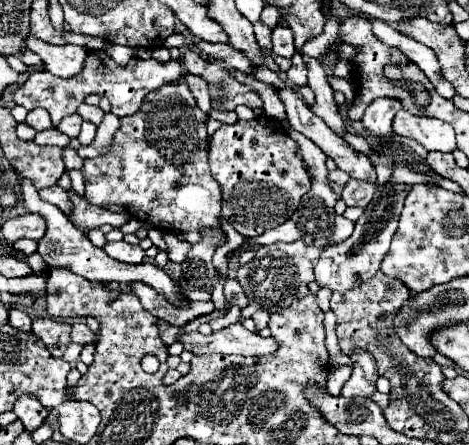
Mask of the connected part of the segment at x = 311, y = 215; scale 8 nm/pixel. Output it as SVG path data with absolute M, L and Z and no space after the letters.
M288 128L286 132L288 132L288 136L298 144L298 150L300 150L300 154L302 154L302 160L304 160L304 164L308 166L308 174L310 174L312 180L311 189L304 194L304 206L302 206L300 210L296 210L296 214L292 214L292 218L288 218L284 224L268 230L266 234L262 234L262 236L258 236L258 238L254 238L254 240L260 242L260 246L264 246L264 244L272 244L272 242L276 242L276 240L292 242L292 240L304 238L304 242L306 242L308 246L324 248L324 246L330 244L330 238L332 238L332 234L334 234L334 218L336 218L336 214L334 214L334 204L336 204L336 200L338 200L338 196L336 196L336 192L332 190L330 180L328 180L328 170L326 170L326 164L324 164L324 162L326 162L326 156L322 154L322 150L320 150L310 138L304 138L304 134L296 134L296 130L292 130L292 128Z

